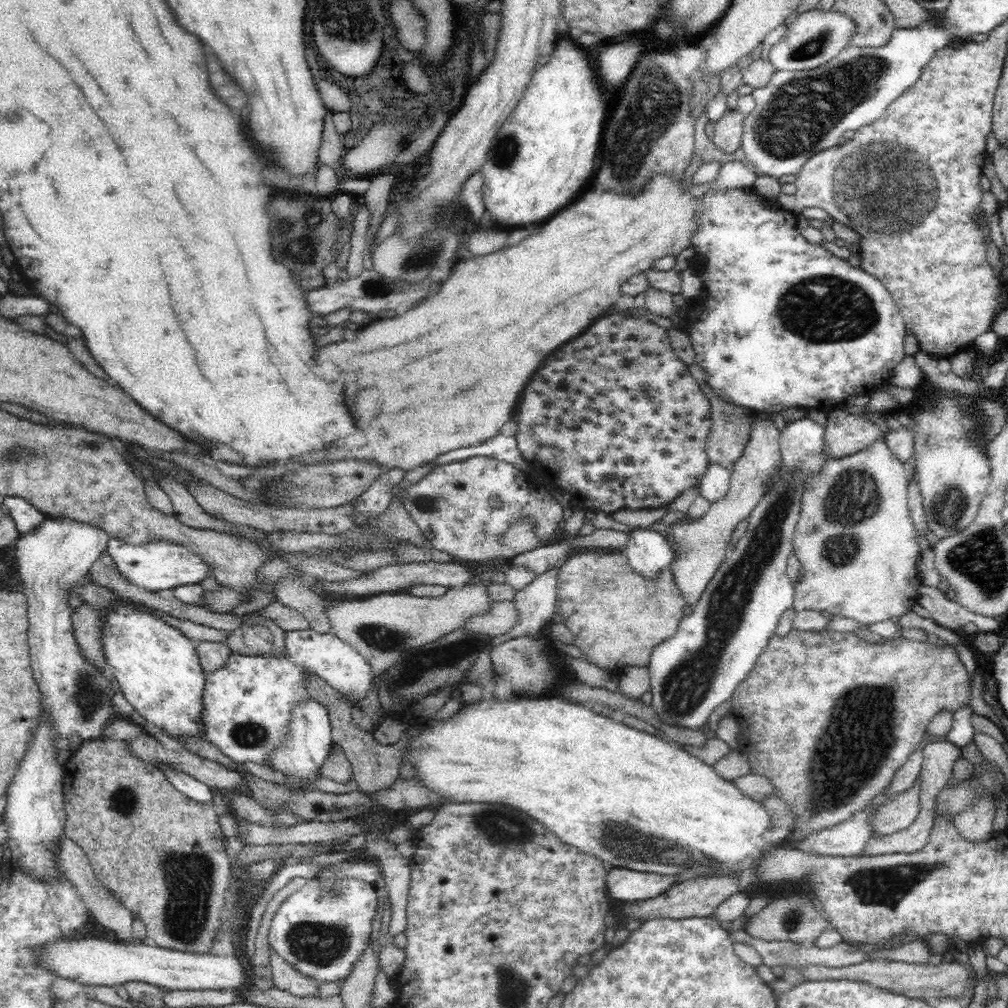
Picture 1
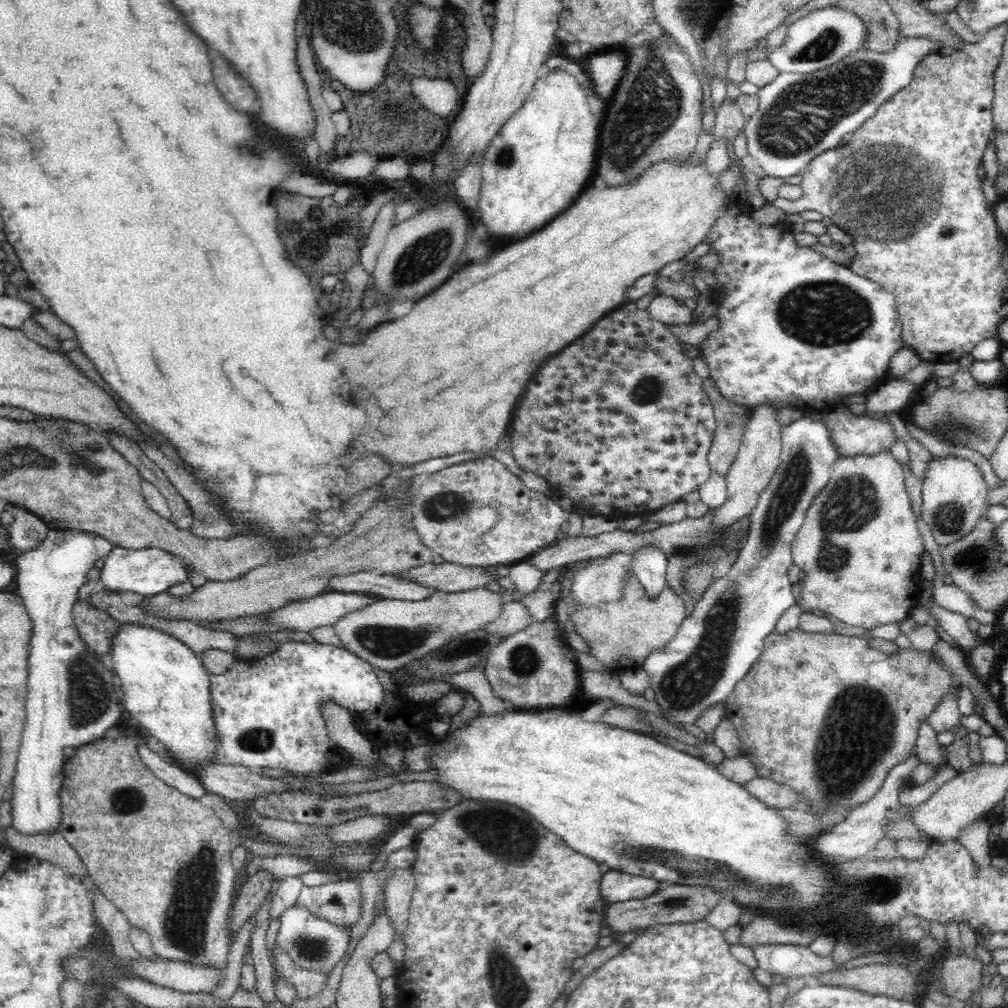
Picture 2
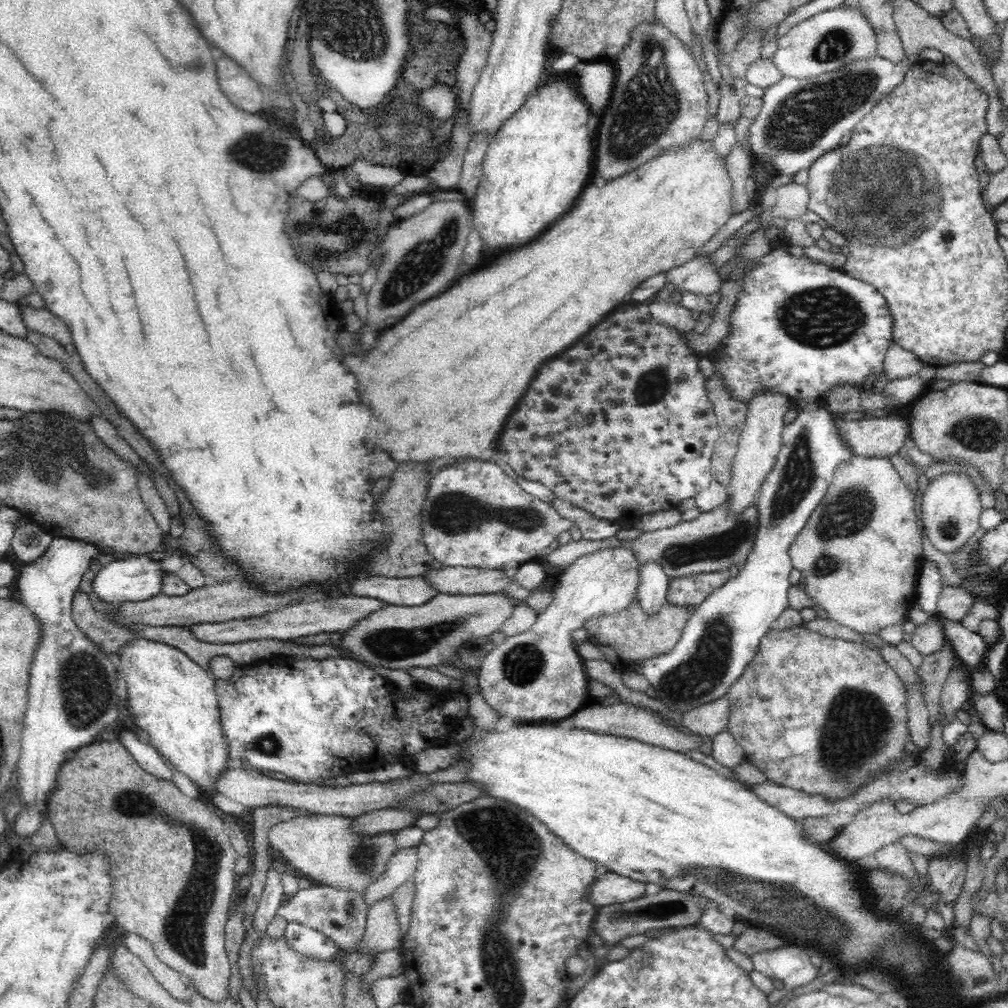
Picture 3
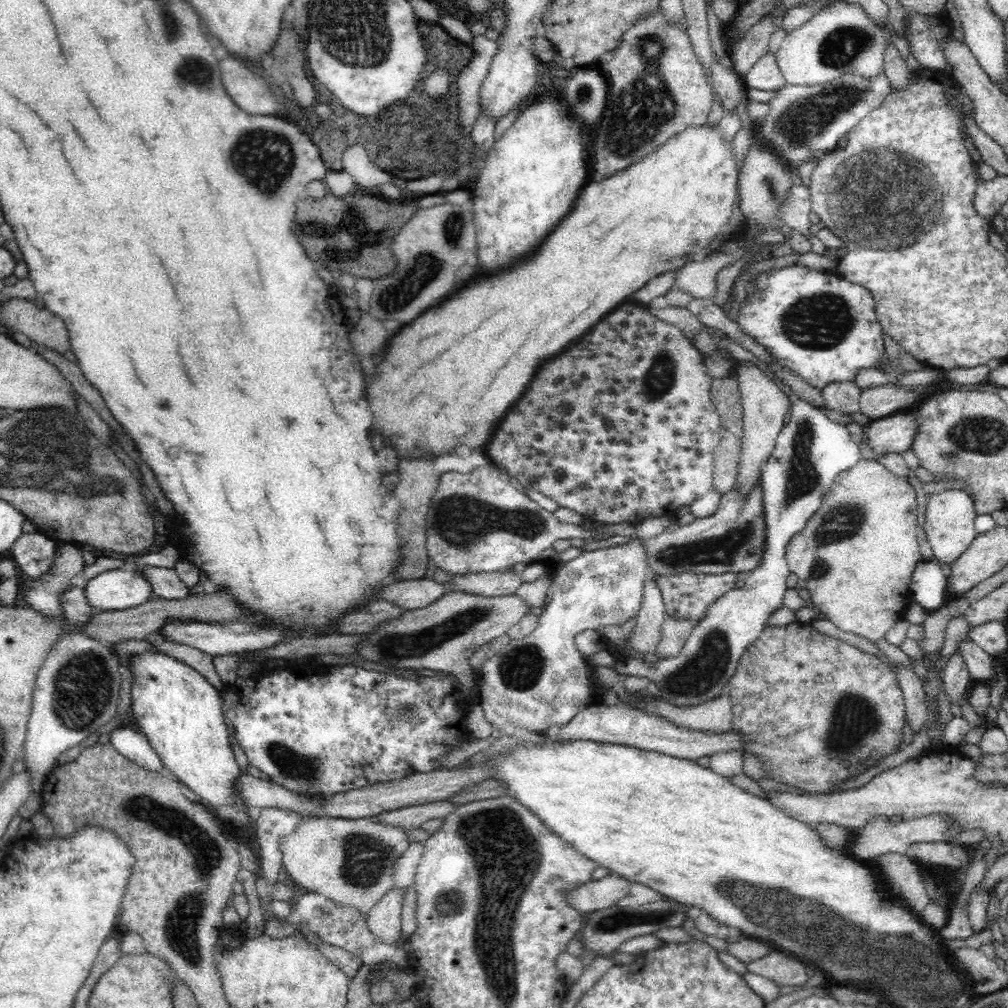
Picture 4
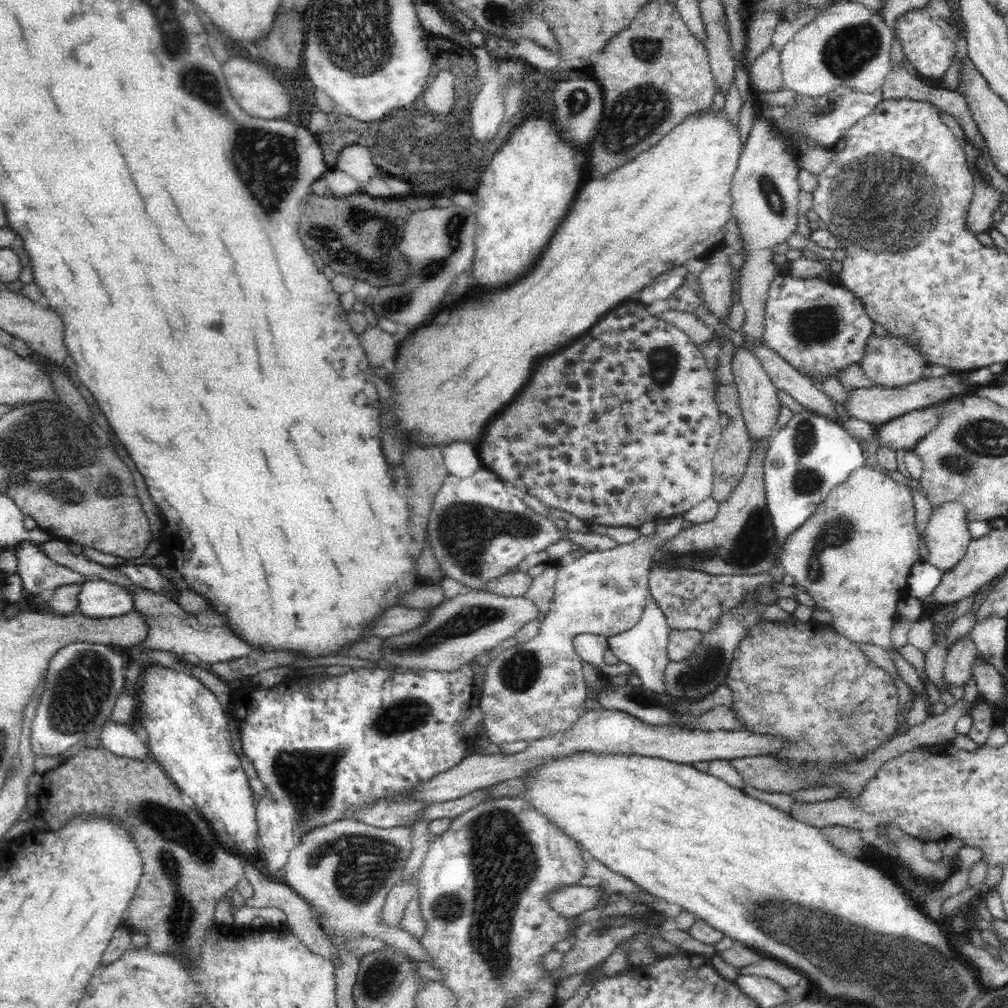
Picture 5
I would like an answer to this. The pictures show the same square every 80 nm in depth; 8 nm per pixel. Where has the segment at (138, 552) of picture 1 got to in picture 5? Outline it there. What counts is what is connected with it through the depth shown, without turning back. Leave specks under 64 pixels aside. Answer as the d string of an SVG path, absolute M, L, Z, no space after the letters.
M87 581L78 596L78 615L88 619L124 616L132 612L133 594L113 582Z

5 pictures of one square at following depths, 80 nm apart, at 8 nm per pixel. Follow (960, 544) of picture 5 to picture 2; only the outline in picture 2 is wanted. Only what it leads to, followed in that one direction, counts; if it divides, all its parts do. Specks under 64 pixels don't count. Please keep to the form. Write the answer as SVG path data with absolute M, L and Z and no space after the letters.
M960 458L932 460L926 472L926 480L922 484L921 515L932 531L934 542L940 548L968 536L978 526L987 508L986 497L989 489L972 462Z

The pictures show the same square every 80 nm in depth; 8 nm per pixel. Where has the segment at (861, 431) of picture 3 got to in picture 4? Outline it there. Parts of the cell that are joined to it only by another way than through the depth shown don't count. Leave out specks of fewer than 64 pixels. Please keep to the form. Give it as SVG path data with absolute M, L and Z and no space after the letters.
M917 413L892 415L867 423L864 432L870 440L870 446L880 454L901 454L912 448L915 434L918 432Z

